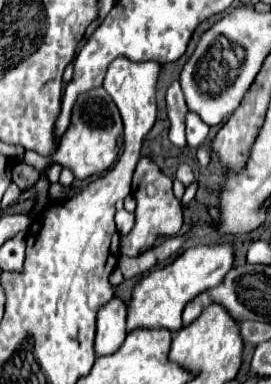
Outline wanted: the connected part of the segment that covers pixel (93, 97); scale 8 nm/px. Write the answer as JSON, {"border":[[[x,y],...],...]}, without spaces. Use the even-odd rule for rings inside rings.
{"border":[[[92,89],[86,91],[78,97],[74,109],[72,109],[72,121],[70,127],[66,129],[58,153],[50,157],[52,163],[60,163],[62,167],[70,169],[76,179],[88,179],[92,175],[104,173],[106,169],[110,169],[120,153],[122,147],[122,119],[120,113],[112,101],[112,97],[108,97],[108,93],[104,89]]]}

